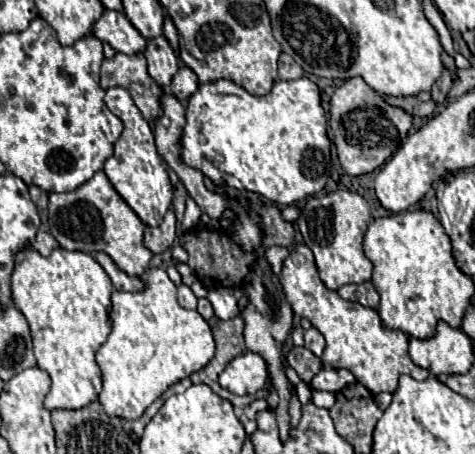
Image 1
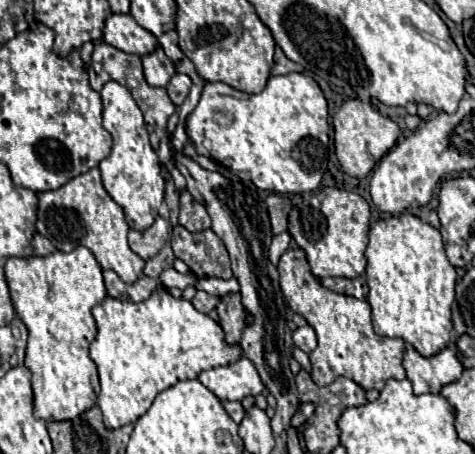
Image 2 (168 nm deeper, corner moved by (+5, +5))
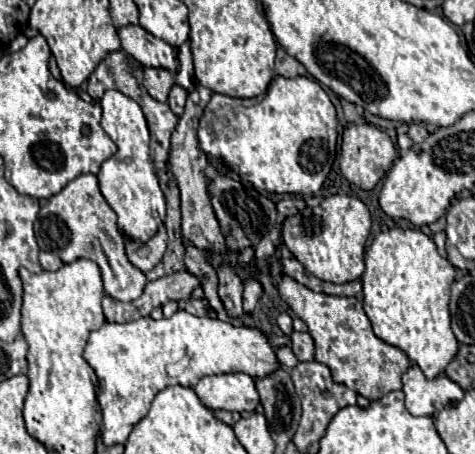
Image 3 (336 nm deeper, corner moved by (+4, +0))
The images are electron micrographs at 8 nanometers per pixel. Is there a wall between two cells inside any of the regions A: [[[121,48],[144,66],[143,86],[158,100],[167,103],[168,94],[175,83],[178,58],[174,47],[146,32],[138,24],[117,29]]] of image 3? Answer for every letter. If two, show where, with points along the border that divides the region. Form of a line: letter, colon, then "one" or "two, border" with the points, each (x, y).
A: two, border (144, 67), (164, 67), (173, 73)

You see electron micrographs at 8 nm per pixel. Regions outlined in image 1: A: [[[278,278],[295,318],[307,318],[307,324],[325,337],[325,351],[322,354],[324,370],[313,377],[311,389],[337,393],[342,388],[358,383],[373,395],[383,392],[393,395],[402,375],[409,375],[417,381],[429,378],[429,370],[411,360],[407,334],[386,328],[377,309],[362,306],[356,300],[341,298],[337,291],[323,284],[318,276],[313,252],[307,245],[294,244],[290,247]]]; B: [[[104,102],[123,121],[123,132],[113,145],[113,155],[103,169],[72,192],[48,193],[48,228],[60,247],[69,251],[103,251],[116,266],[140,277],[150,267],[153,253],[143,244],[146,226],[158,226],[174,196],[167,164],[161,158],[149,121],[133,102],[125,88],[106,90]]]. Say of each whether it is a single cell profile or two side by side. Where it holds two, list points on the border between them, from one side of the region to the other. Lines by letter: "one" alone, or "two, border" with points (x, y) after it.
A: two, border (324, 369), (343, 368), (348, 370), (352, 373), (356, 382)
B: two, border (101, 170), (118, 195), (146, 225)

